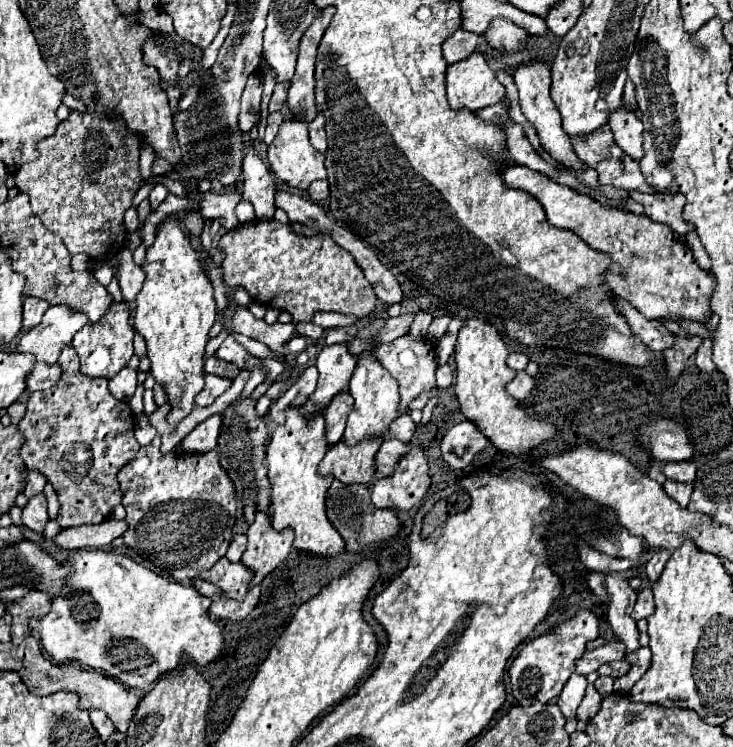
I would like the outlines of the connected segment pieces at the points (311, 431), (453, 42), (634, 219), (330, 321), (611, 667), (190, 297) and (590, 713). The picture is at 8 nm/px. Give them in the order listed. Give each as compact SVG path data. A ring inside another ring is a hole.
M306 405L286 407L286 421L274 429L266 449L268 481L272 489L272 527L292 527L296 533L294 547L300 551L316 555L338 555L344 551L344 539L330 525L324 511L324 499L332 477L322 477L318 473L318 463L328 451L328 441L324 439L324 413L320 411L320 415L304 415L304 411Z
M458 29L454 35L450 35L442 43L442 51L444 51L446 63L456 63L456 61L466 59L476 49L476 43L478 43L478 35L476 33Z
M512 163L502 167L502 179L508 187L534 195L548 217L548 223L560 229L570 229L582 237L590 247L614 255L614 261L624 269L632 269L632 281L618 283L618 295L628 299L648 319L696 319L704 321L710 313L710 295L714 289L714 275L698 267L692 251L676 239L668 225L654 223L646 215L632 215L616 207L604 207L590 195L564 187L544 173L532 171L524 165Z
M316 313L312 317L312 323L324 327L324 329L332 329L332 327L346 327L352 325L356 321L356 317L348 317L348 315L338 315L338 313Z
M626 659L622 661L616 661L616 663L608 663L608 665L602 665L600 673L602 675L612 675L612 677L620 677L620 675L626 675L630 671L630 663Z
M166 217L156 231L156 241L146 249L146 261L140 265L146 273L144 287L136 297L134 327L144 337L150 359L150 373L168 393L172 411L168 423L176 425L194 407L194 397L204 387L204 347L208 331L216 321L216 301L210 279L204 275L198 251L190 243L176 217Z
M588 685L586 695L584 695L584 699L582 699L580 707L578 707L578 713L576 713L578 721L588 723L596 715L596 711L600 709L600 701L602 701L602 695L594 689L594 685Z

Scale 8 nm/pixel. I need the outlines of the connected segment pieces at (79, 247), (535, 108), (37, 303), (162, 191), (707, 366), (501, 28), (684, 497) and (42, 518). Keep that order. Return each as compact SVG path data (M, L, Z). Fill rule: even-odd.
M72 109L68 119L60 121L56 135L42 139L38 143L38 159L30 165L22 165L16 171L16 187L30 197L30 205L34 215L40 217L42 225L58 235L70 255L86 253L98 263L108 263L126 247L126 227L124 227L124 211L132 205L132 197L138 191L140 169L140 139L130 133L120 117L112 113L90 113Z
M536 57L536 59L528 61L528 63L522 63L522 65L516 67L516 71L514 71L514 81L516 81L518 93L520 93L522 113L524 113L526 119L536 127L542 147L544 147L554 159L558 159L560 163L564 163L564 165L568 165L568 167L584 169L584 163L582 163L582 161L576 157L576 153L572 151L570 139L568 139L568 135L564 133L562 123L560 123L560 113L556 111L556 105L554 105L554 101L550 99L550 71L548 71L546 61L542 61L540 57Z
M26 297L24 299L24 329L36 327L42 321L44 311L50 307L48 301L42 299L34 299L34 297Z
M158 183L158 185L154 185L154 189L150 191L150 205L152 205L152 209L156 209L164 199L166 199L166 195L168 195L168 191L166 191L166 187L162 185L162 183Z
M702 339L702 345L700 349L696 351L696 365L702 369L702 371L708 371L712 373L716 369L716 365L712 363L712 341L710 339Z
M496 19L486 31L488 45L496 47L496 49L504 49L504 51L522 49L526 43L526 37L528 37L528 33L522 27L510 23L506 19Z
M666 481L664 483L664 491L680 503L680 507L686 507L688 501L690 501L690 495L692 495L692 483L678 483L678 481Z
M40 493L40 495L34 495L32 499L28 499L28 503L22 507L22 523L32 531L42 533L46 521L48 521L46 497L44 497L44 493Z

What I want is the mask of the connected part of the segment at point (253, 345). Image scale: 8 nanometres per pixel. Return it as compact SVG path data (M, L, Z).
M236 332L233 333L233 336L251 355L254 355L259 359L270 357L270 355L272 355L271 350L257 340Z

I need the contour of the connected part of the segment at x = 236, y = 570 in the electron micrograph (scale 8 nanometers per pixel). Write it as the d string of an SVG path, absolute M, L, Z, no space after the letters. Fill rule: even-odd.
M220 557L220 561L212 569L200 573L200 579L206 579L206 581L214 583L228 597L232 597L236 601L242 601L244 595L246 595L246 589L250 585L252 571L248 571L248 567L244 567L242 561L232 563L226 557Z

